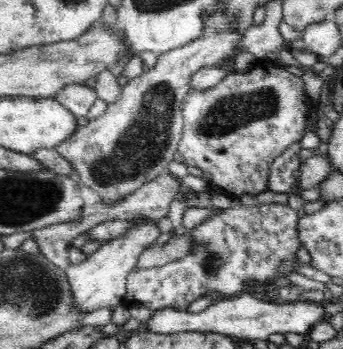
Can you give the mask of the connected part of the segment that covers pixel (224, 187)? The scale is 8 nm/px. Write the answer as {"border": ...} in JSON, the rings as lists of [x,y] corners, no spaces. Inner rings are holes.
{"border":[[[260,64],[255,68],[248,70],[244,73],[232,73],[222,80],[217,86],[212,89],[205,89],[204,91],[196,91],[191,89],[188,95],[184,98],[182,104],[182,118],[183,118],[183,130],[180,142],[178,142],[178,152],[182,154],[185,164],[189,167],[196,167],[202,169],[203,172],[208,172],[212,179],[209,180],[211,188],[217,192],[226,194],[234,200],[238,200],[244,194],[260,194],[266,191],[268,184],[268,174],[270,174],[270,168],[276,158],[279,158],[290,145],[294,142],[300,142],[302,137],[306,134],[306,118],[308,118],[308,112],[310,111],[310,101],[305,93],[305,85],[302,78],[287,71],[286,68],[279,67],[272,70],[268,70],[262,67]]]}

